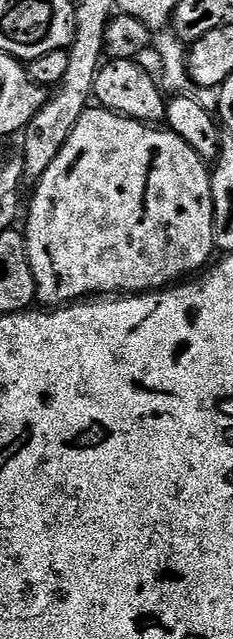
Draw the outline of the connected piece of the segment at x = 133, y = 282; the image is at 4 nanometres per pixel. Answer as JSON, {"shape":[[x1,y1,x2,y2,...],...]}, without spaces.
{"shape":[[97,105,91,106,82,114,80,121,76,121,76,129,72,129,68,141,64,141,64,149,56,153,56,161,52,161,52,165,48,165,48,169,44,169,44,173,36,181,35,187,38,188,34,191,34,215,27,217,24,234,32,277,34,284,38,287,37,302,43,308,57,309,85,300,87,297,110,297,115,293,132,295,162,291,201,272,211,262,210,255,215,254,212,241,214,206,212,205,210,173,211,168,207,160,200,158,196,149,192,149,192,145,188,145,188,141,184,141,176,132,163,129,158,125,141,123,130,119,127,115,117,115]]}

